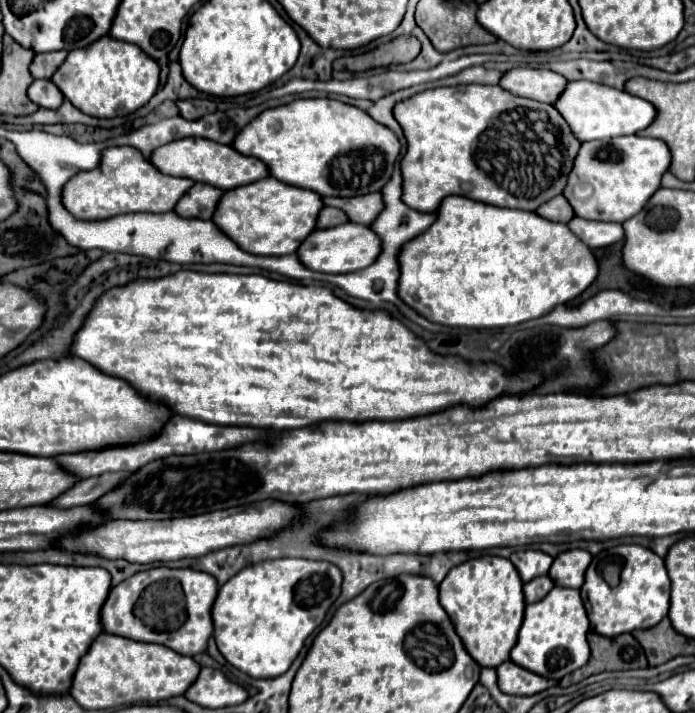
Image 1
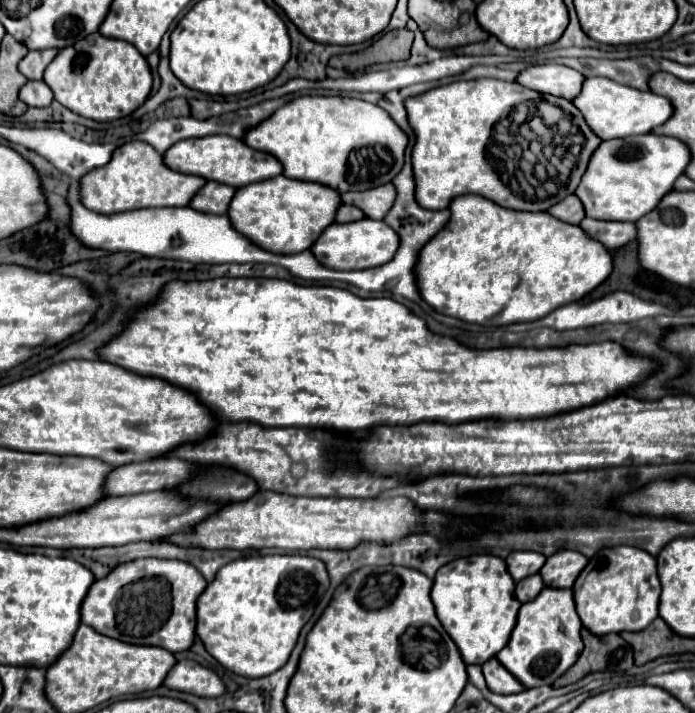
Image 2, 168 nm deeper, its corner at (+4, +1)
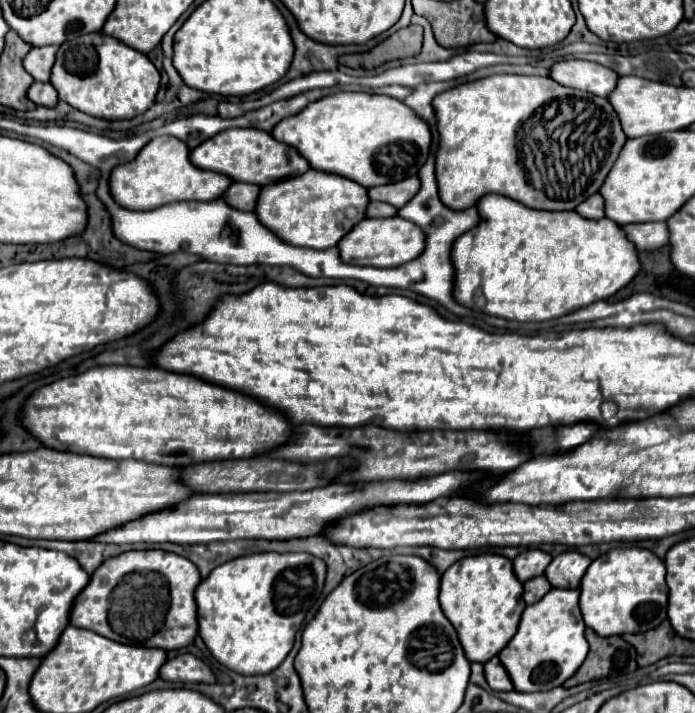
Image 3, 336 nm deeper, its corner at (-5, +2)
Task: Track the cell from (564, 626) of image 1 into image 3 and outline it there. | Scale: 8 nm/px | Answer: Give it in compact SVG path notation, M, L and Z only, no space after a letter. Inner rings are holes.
M551 588L537 604L523 610L517 634L499 652L499 660L505 666L513 688L521 692L551 690L571 678L583 664L589 644L585 640L585 622L579 610L579 590Z

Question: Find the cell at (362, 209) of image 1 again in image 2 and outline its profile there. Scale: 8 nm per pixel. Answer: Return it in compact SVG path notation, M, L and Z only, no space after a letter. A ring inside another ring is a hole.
M386 183L382 187L374 187L368 191L360 191L360 193L342 193L340 199L344 205L354 205L358 209L364 211L366 217L370 219L384 219L384 215L388 213L388 209L392 207L396 197L394 185Z

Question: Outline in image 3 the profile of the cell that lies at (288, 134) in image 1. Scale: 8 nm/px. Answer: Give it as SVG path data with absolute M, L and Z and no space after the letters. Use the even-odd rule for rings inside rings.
M337 92L325 96L309 104L299 114L281 120L271 134L279 142L295 146L299 154L309 160L311 168L317 168L321 172L333 172L349 180L353 178L353 182L359 182L365 188L399 182L401 178L415 176L425 164L431 146L431 128L423 118L417 118L417 114L413 114L413 110L409 110L409 106L405 106L397 98L369 92Z

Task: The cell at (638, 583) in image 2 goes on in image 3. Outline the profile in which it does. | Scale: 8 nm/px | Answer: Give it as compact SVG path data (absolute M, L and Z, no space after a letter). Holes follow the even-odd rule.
M613 548L601 554L585 572L579 592L583 620L599 636L647 632L667 618L665 564L645 548Z

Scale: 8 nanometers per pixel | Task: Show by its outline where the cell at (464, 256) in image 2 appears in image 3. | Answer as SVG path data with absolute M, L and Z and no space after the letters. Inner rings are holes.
M489 194L483 196L477 204L479 208L479 216L481 222L465 232L463 236L457 238L457 242L453 244L453 266L455 266L455 300L463 306L469 306L473 310L491 314L491 316L499 316L505 320L517 320L517 322L545 322L551 318L559 318L563 314L569 314L573 310L579 310L581 306L589 306L597 300L605 300L613 294L617 294L623 286L627 286L641 270L641 262L639 262L639 252L637 248L629 242L627 234L621 230L621 226L609 218L601 218L601 220L587 220L581 218L581 214L577 212L545 212L545 210L533 210L527 206L521 206L521 202L513 202L511 198L505 196L497 196L497 194Z

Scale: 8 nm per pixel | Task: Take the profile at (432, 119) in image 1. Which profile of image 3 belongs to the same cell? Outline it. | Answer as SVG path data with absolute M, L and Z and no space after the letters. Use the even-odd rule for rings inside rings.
M515 74L487 76L483 80L461 84L447 92L437 94L433 100L433 108L437 114L439 138L441 138L435 162L439 196L443 204L447 204L453 210L471 208L479 202L479 198L491 192L513 198L537 210L575 210L585 198L589 198L601 188L609 170L613 168L613 162L617 160L617 154L627 142L617 112L613 110L607 98L567 88L551 78L541 76L515 76ZM563 98L571 98L571 110L577 116L577 120L573 120L571 124L575 124L577 128L573 128L573 138L567 136L567 150L553 150L549 146L553 146L555 138L551 136L553 132L549 130L551 120L545 118L545 106Z

